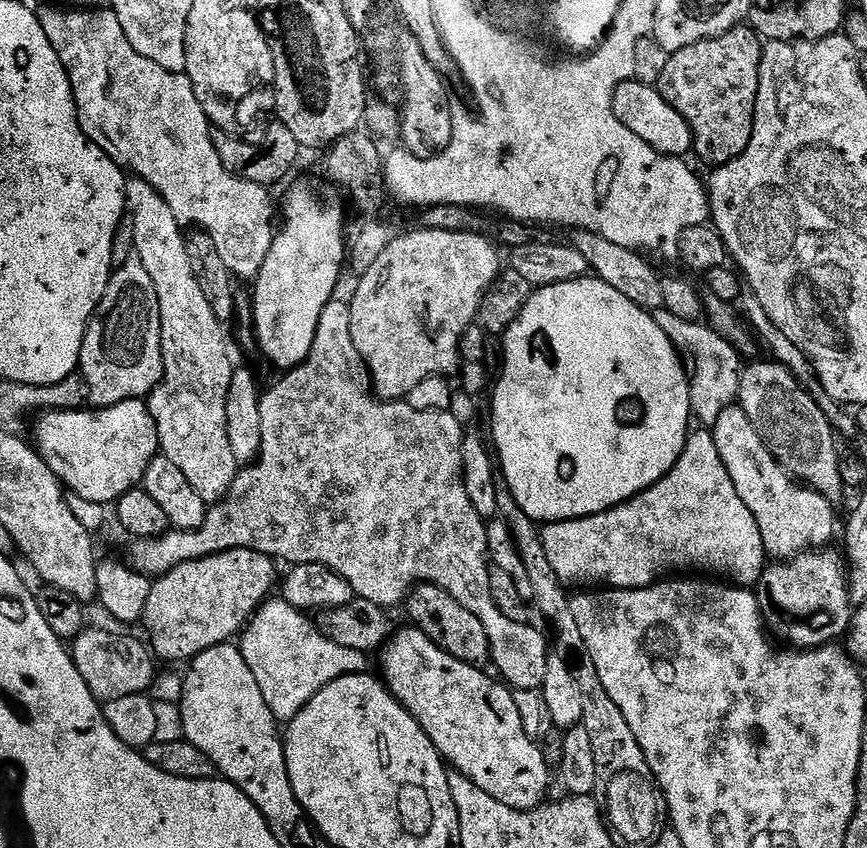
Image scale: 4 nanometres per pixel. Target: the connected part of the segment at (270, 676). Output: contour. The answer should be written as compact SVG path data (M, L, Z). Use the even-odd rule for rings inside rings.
M272 596L265 600L256 610L248 622L240 638L242 650L250 650L254 654L258 672L262 672L262 682L266 684L270 702L277 721L287 722L292 720L304 708L310 700L322 688L340 676L348 675L359 669L362 656L353 648L338 643L317 624L308 618L303 611L294 608L284 597Z

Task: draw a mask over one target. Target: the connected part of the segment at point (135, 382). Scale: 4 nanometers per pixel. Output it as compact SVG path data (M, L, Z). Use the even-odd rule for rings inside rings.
M139 258L128 260L124 265L117 267L108 282L108 289L84 331L84 345L80 351L79 371L84 372L84 380L88 383L88 392L94 396L98 392L99 384L106 386L110 395L109 401L117 404L122 400L144 398L152 393L160 384L164 376L164 352L162 336L162 314L159 308L158 290L155 288L154 278L143 261Z

